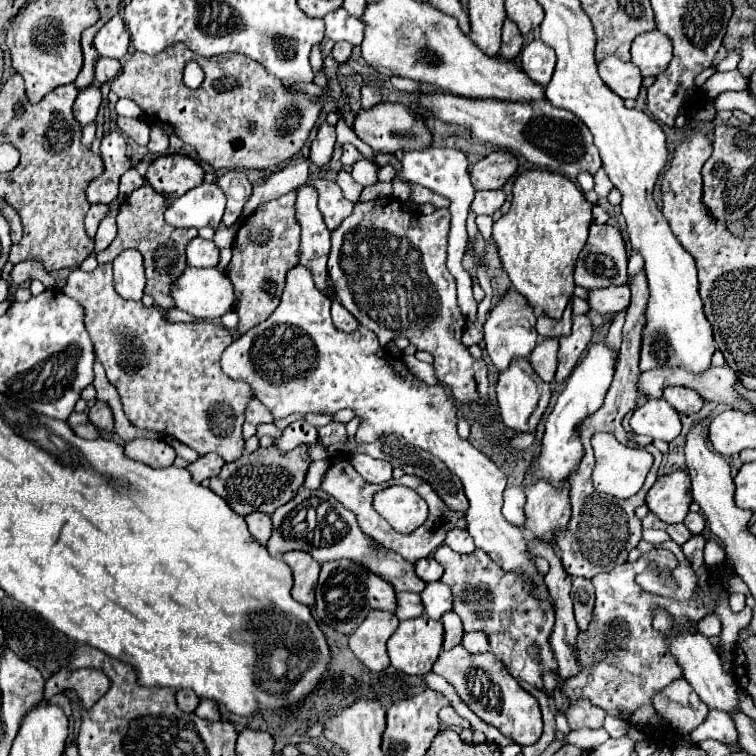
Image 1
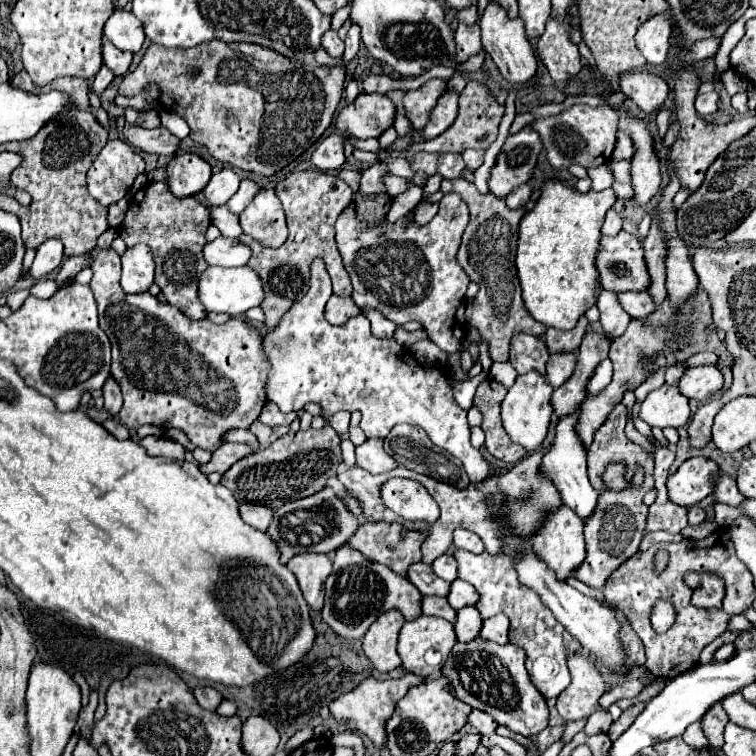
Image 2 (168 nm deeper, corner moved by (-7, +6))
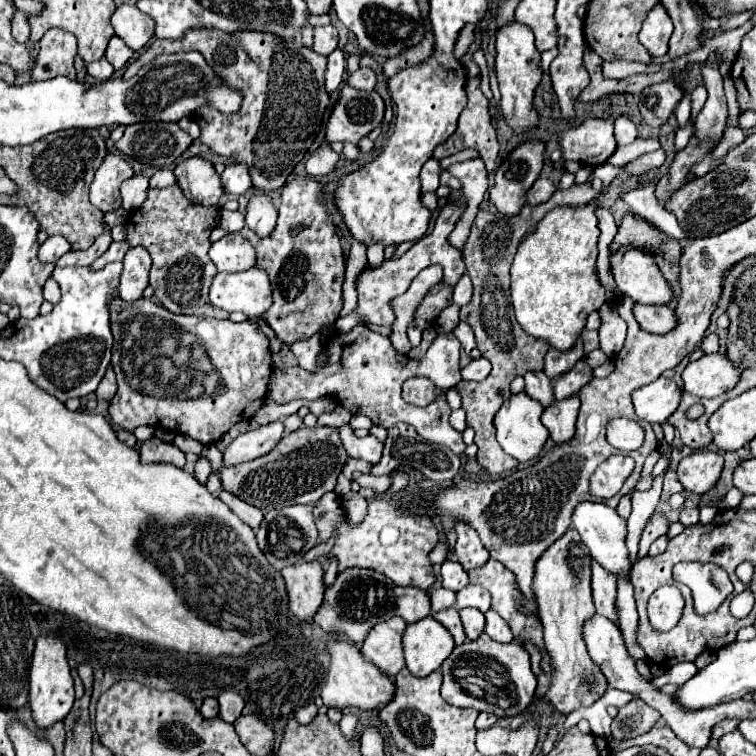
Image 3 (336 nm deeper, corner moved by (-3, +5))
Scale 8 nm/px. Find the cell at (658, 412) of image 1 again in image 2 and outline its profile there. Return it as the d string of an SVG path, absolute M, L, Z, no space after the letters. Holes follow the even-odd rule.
M663 384L659 390L649 392L641 404L639 418L657 428L681 428L689 422L689 400L677 386Z

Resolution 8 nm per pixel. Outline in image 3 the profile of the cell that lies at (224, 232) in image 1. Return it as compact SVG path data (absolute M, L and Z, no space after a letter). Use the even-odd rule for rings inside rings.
M221 209L219 211L219 227L223 227L223 229L227 229L227 231L241 231L243 229L243 225L245 225L245 221L243 221L243 215L239 213L239 211L225 211L225 209Z

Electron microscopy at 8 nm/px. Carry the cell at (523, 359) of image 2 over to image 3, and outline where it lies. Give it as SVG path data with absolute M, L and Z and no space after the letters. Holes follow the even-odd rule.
M541 371L539 373L525 373L525 391L531 399L541 403L543 407L549 407L555 403L551 381Z

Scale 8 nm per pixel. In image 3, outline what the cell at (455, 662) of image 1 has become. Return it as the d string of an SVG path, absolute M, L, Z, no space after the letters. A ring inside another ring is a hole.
M481 635L475 641L467 641L457 645L453 653L441 665L443 685L441 695L449 705L455 707L473 707L477 711L493 711L497 717L519 715L533 701L533 693L537 687L537 677L531 671L529 653L523 645L497 643L489 639L489 635Z

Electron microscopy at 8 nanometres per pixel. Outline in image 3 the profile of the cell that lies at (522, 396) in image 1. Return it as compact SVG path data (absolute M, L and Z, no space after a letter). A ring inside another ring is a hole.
M519 393L519 395L511 395L503 403L499 413L495 415L497 441L503 447L503 451L507 455L515 457L519 463L527 463L527 461L535 459L549 439L549 433L545 431L545 427L541 423L541 413L543 413L543 407L537 401L533 401L527 393Z

